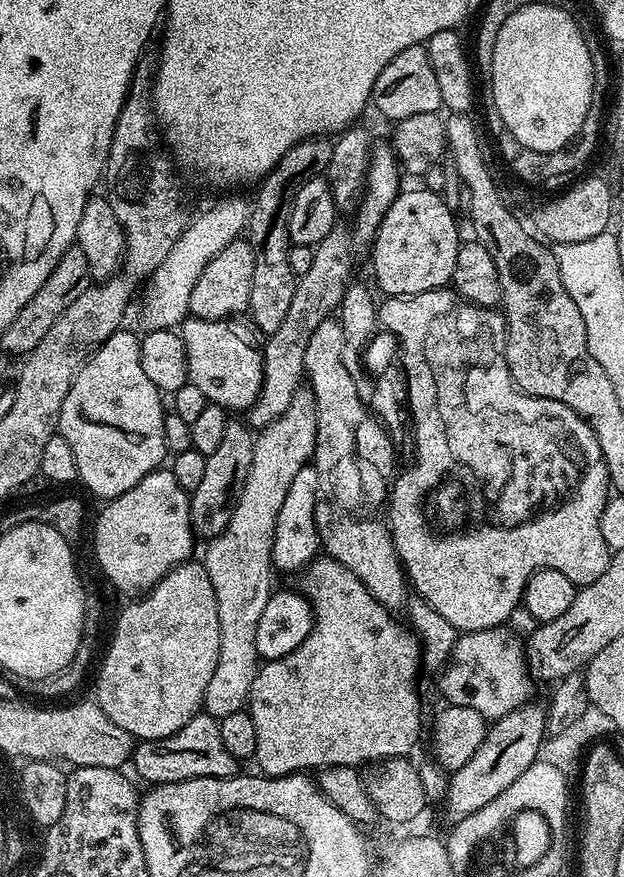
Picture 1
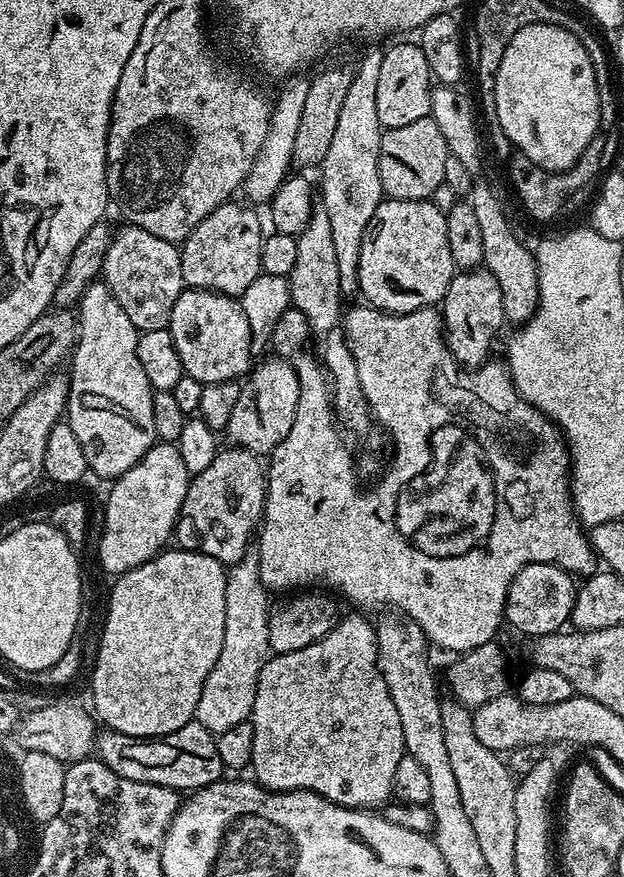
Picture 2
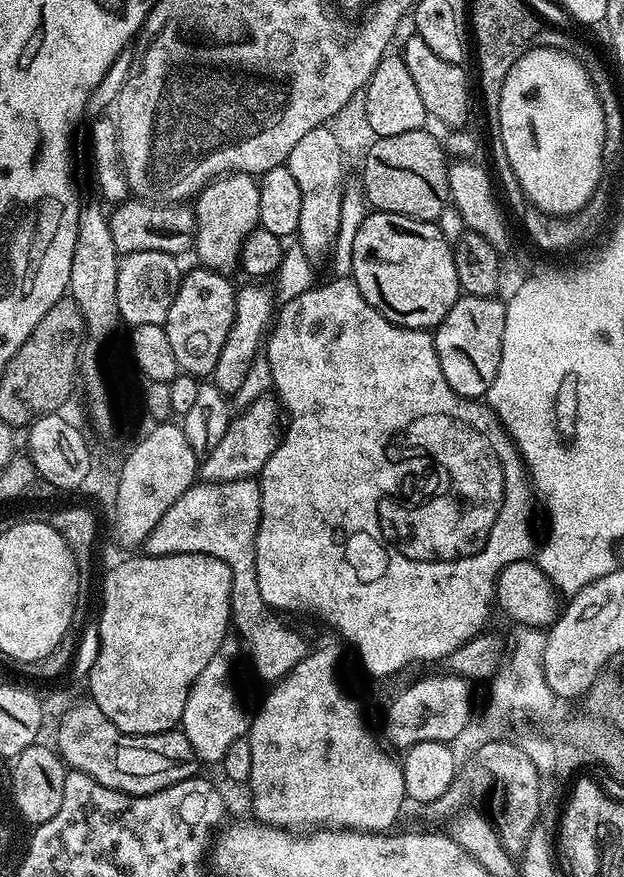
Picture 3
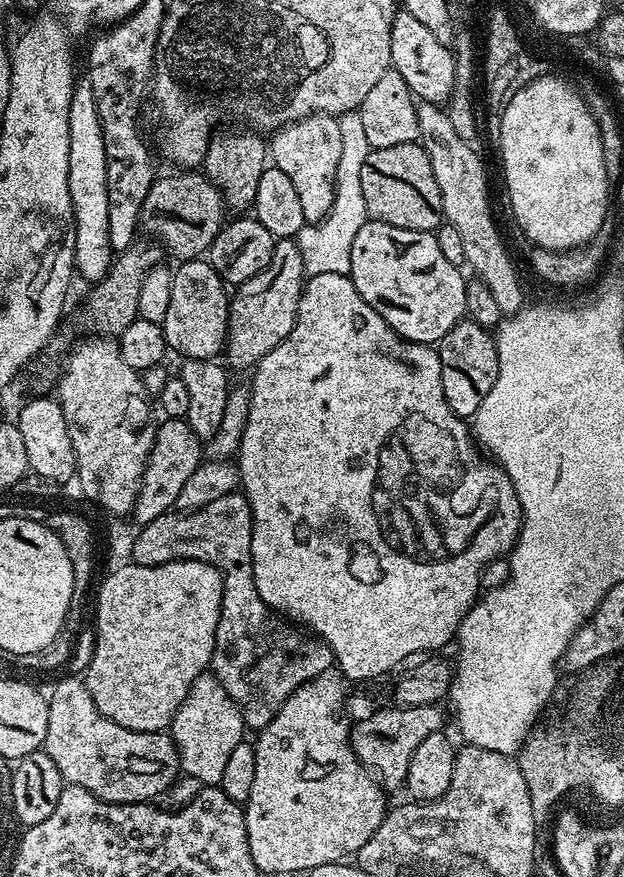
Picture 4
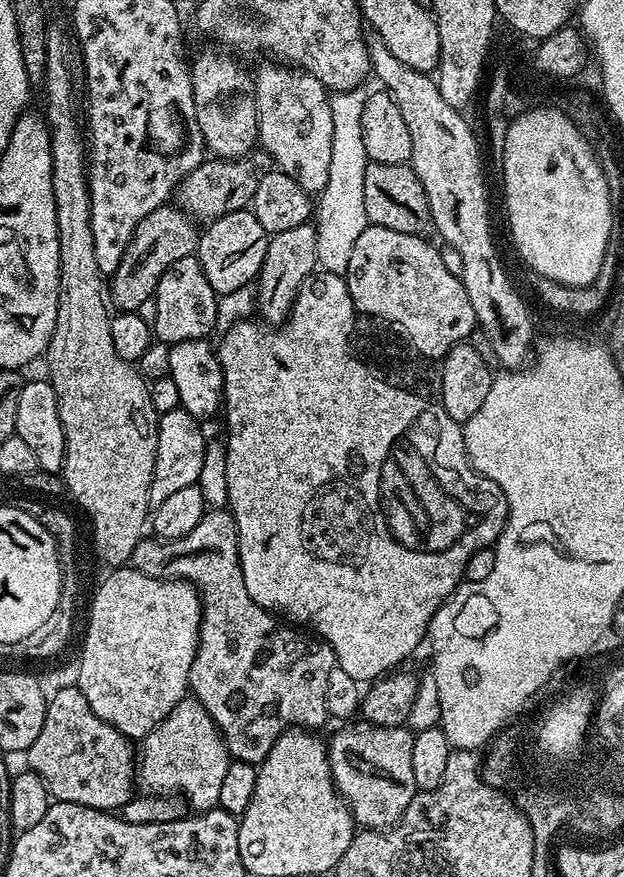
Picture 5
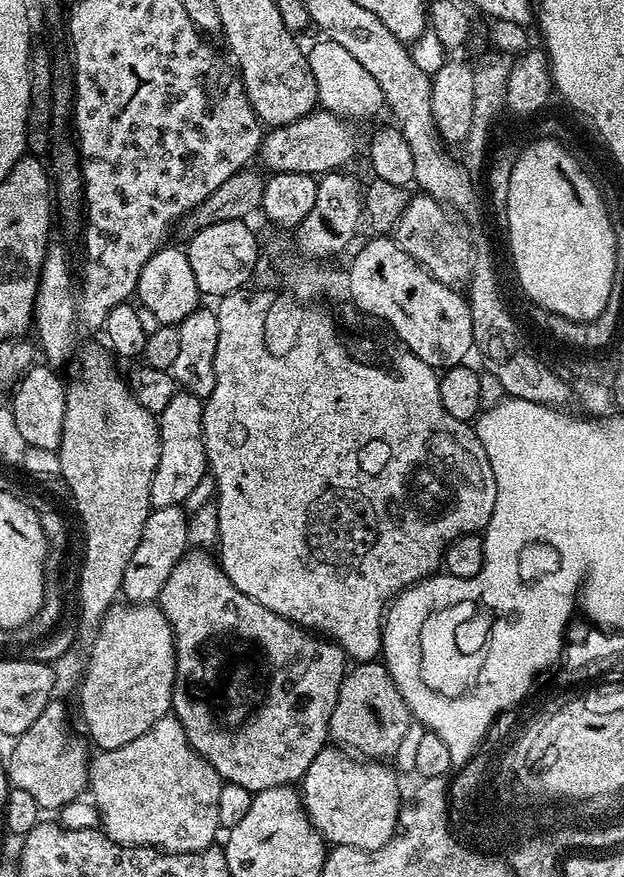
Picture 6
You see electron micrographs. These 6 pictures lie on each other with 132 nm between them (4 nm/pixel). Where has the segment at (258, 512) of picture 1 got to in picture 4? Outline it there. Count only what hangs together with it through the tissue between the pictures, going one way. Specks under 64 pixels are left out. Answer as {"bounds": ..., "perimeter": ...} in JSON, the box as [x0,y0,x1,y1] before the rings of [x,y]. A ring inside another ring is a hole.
{"bounds":[170,674,246,786],"perimeter":[[[211,674],[197,678],[182,706],[178,706],[170,725],[170,735],[180,755],[183,775],[193,776],[200,786],[219,785],[230,754],[245,739],[244,732],[246,725],[240,707],[228,697],[222,682]]]}

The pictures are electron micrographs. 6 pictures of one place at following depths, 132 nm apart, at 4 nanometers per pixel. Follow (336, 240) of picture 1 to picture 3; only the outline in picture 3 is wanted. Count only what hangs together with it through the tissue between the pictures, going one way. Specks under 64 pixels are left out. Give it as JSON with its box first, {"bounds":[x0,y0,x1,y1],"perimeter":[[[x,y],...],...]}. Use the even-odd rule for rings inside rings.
{"bounds":[198,394,281,482],"perimeter":[[[263,394],[229,419],[226,434],[222,434],[222,442],[218,442],[218,446],[214,446],[214,450],[203,457],[198,468],[199,479],[204,482],[232,482],[259,477],[270,454],[274,454],[274,450],[280,445],[281,435],[281,405],[271,395]]]}

